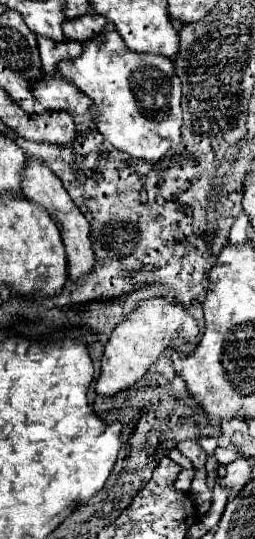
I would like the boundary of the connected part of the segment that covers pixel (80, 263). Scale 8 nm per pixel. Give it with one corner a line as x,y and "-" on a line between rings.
27,159
27,179
23,179
23,195
27,201
37,203
43,209
47,209
51,219
57,221
59,231
61,231
61,239
63,239
63,245
67,251
69,279
79,281
83,275
89,275
93,271
93,265
95,265
95,253
93,253
89,223
83,217
83,213
75,207
75,203
71,201
67,191
63,189
59,177
55,173
51,173
47,167
43,167
37,159

